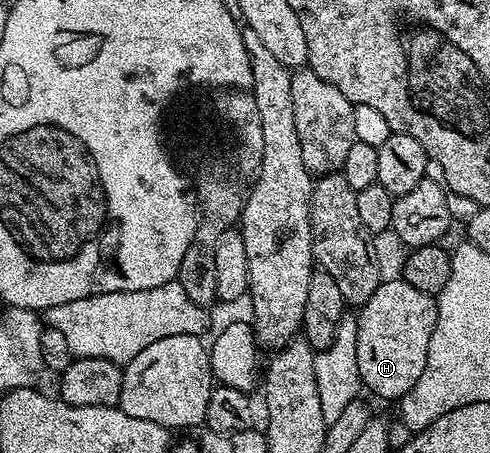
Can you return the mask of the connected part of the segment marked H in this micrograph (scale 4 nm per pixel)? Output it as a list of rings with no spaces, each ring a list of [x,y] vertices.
[[[403,278],[396,280],[385,279],[370,294],[363,304],[359,305],[356,316],[358,330],[358,374],[361,385],[368,388],[376,396],[384,400],[399,401],[422,378],[422,370],[426,370],[426,354],[430,350],[430,338],[434,334],[436,325],[437,297],[426,294],[410,286]]]

